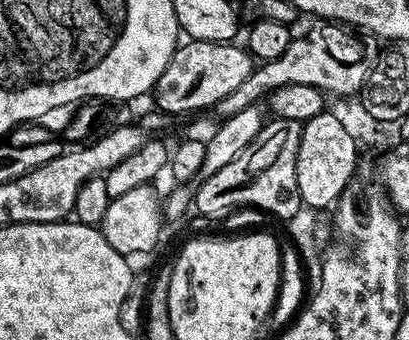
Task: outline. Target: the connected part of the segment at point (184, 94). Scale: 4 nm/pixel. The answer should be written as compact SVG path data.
M192 39L180 43L169 58L169 66L165 66L161 78L155 83L154 107L172 117L182 112L199 112L202 108L214 109L221 98L233 94L233 90L237 90L237 86L251 76L253 57L246 47L239 45L238 48L237 45L235 42L218 44Z

